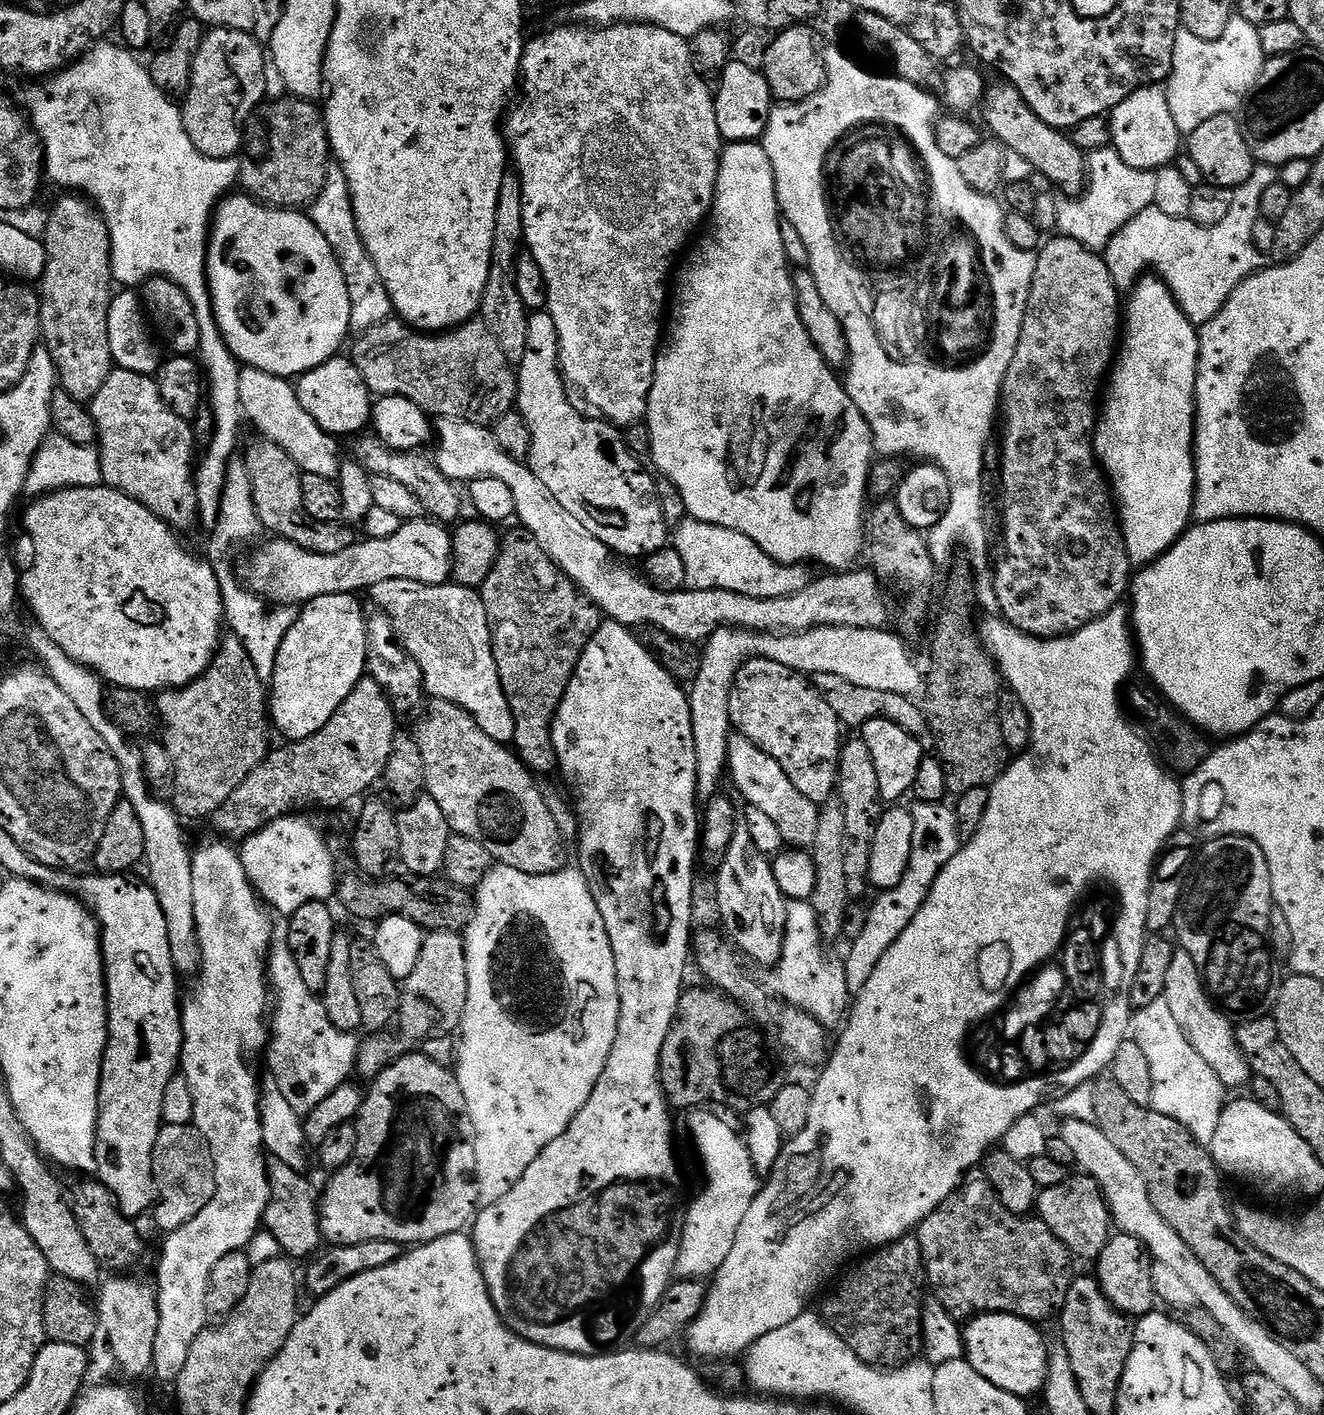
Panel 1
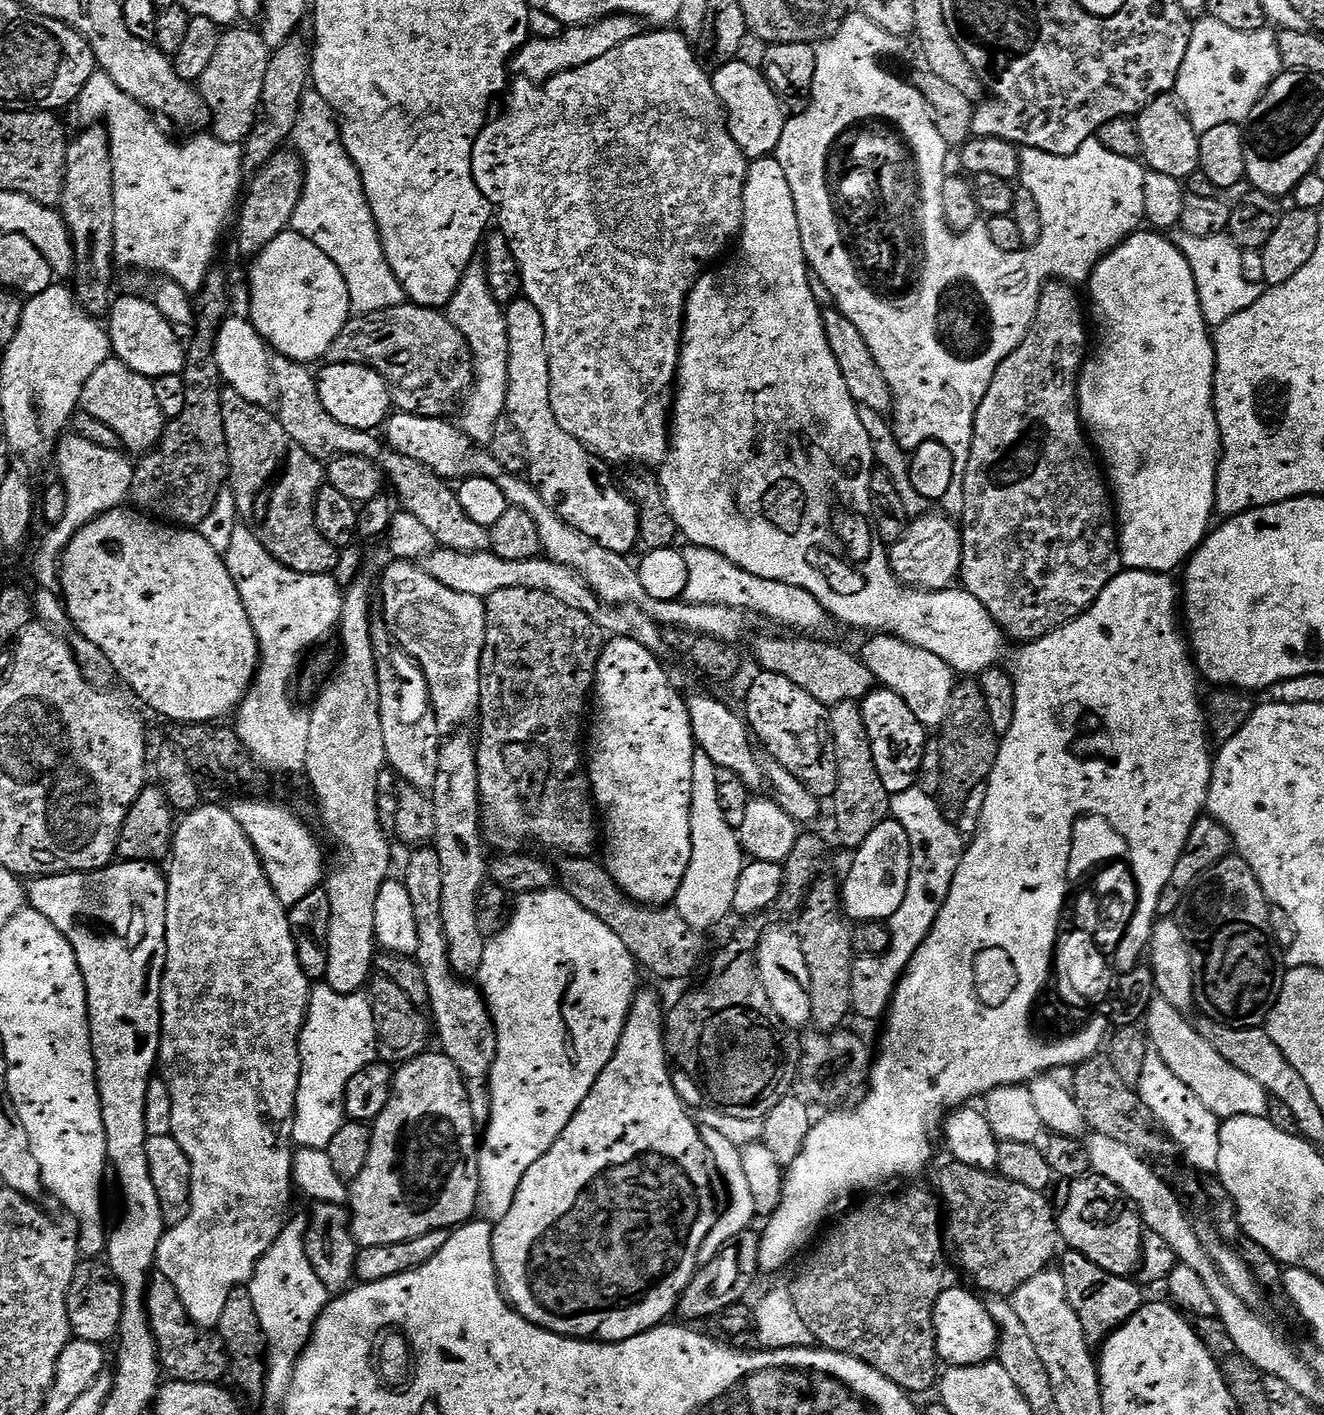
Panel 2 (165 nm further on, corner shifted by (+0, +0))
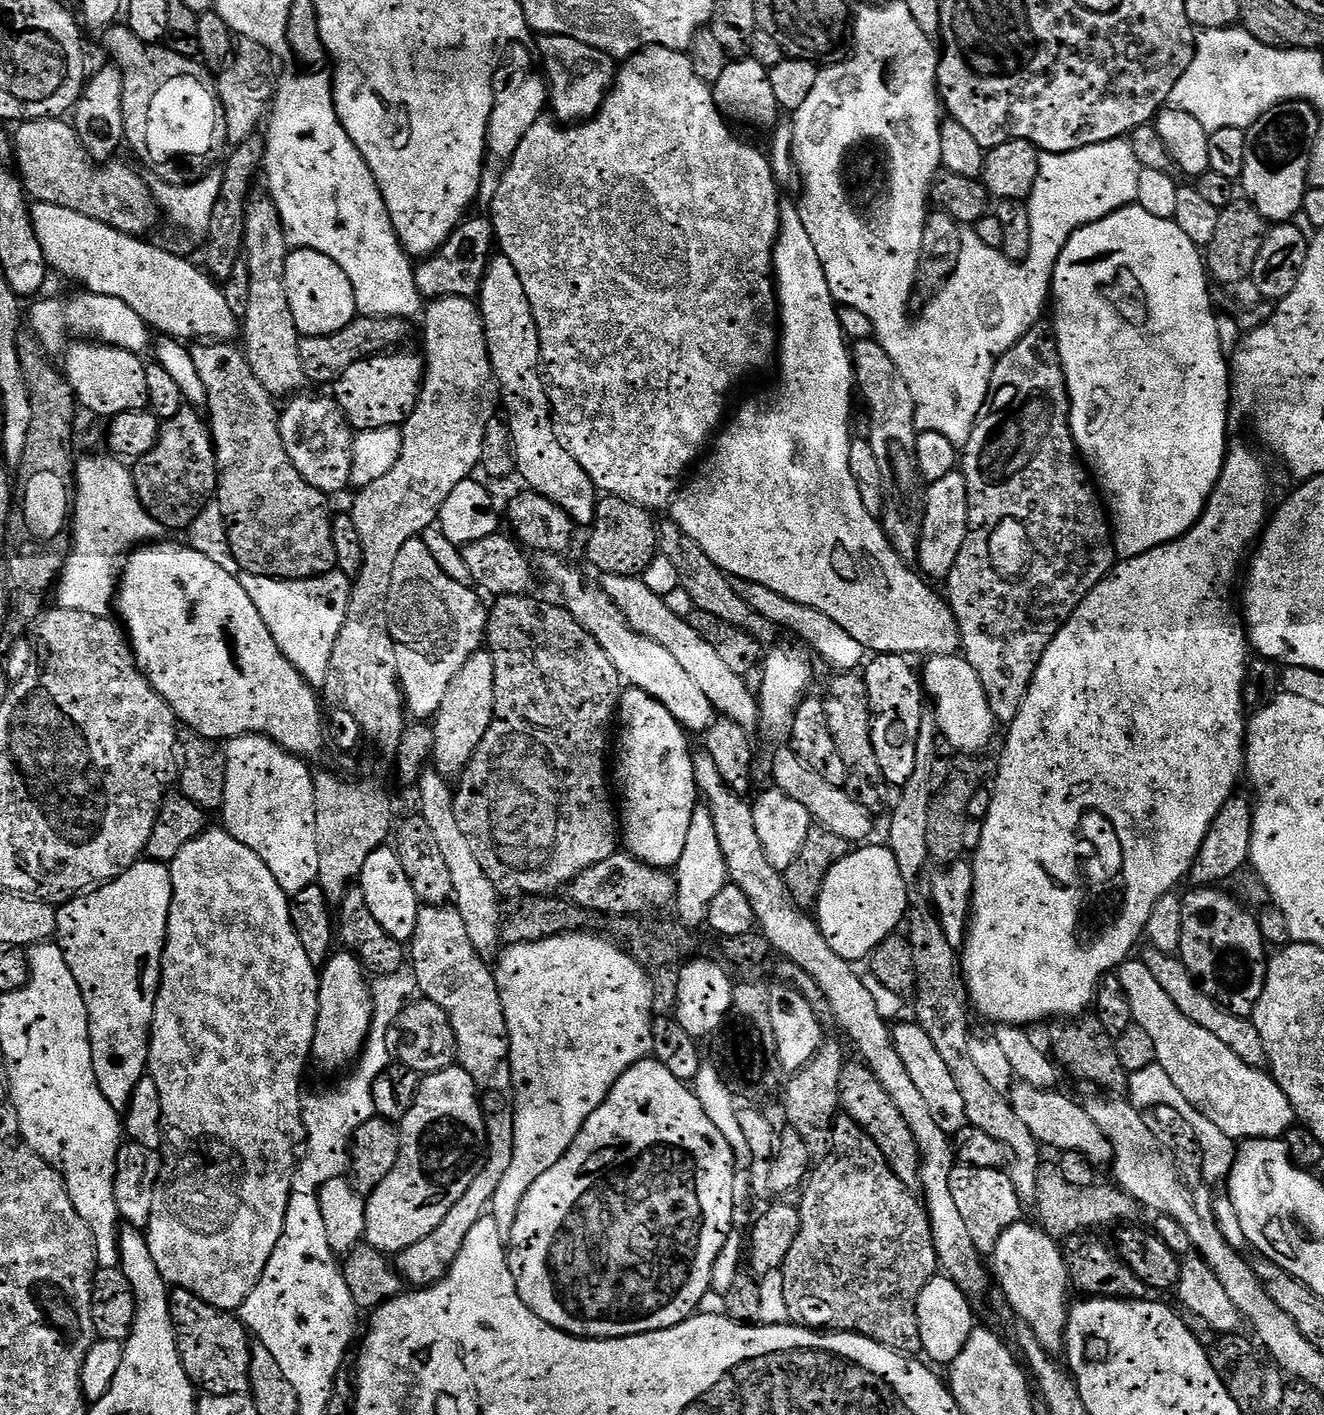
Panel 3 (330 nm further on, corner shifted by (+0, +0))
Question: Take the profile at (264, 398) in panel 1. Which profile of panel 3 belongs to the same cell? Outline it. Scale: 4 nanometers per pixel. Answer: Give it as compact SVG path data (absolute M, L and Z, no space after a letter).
M39 202L33 203L30 211L38 242L42 242L44 262L53 273L61 272L66 279L85 284L88 287L85 289L93 296L120 298L146 321L149 329L157 333L160 331L160 334L173 340L188 342L191 336L200 336L196 338L204 342L232 342L237 339L238 318L226 303L223 287L213 280L207 271L199 267L196 269L190 261L183 260L156 244L147 244L147 239L128 236L125 232L114 230L94 218L86 218L86 214L74 214L74 210Z

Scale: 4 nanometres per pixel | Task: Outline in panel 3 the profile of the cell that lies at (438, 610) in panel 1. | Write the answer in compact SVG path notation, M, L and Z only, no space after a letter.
M417 538L402 546L398 559L394 561L394 578L390 578L388 625L396 643L398 679L404 693L404 707L413 721L428 722L435 717L438 706L442 706L446 686L450 686L450 678L462 670L462 662L466 662L470 654L481 651L488 631L488 608L480 599L481 593L475 587L454 582L454 578L450 578L450 574L434 562L423 539Z

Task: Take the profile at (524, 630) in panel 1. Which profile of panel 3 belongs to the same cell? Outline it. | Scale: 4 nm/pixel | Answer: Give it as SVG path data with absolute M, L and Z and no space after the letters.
M531 595L523 596L497 596L491 601L488 608L488 631L486 633L486 650L490 653L494 662L494 718L490 722L490 730L486 730L486 738L482 738L482 742L478 746L478 750L474 754L474 758L470 758L470 762L464 767L458 779L455 781L456 792L452 796L454 802L454 818L458 818L458 826L462 830L462 834L466 837L463 847L466 849L467 855L478 858L478 866L482 866L482 870L486 872L486 878L490 878L490 882L494 882L494 886L501 893L516 892L512 894L523 894L526 896L547 896L549 894L559 893L565 886L571 884L572 880L578 874L582 874L582 870L590 870L590 866L598 866L598 862L606 862L606 858L610 858L618 850L618 812L614 807L614 796L610 791L610 764L604 759L610 756L610 741L614 736L614 721L618 716L620 707L620 694L622 691L622 681L618 670L614 670L614 666L610 663L610 658L606 654L606 650L602 650L602 646L598 646L598 642L585 628L577 622L576 619L568 612L567 607L556 604L543 604L540 600L531 600Z

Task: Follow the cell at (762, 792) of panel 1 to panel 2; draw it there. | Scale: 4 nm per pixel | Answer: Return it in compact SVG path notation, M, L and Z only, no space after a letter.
M689 695L687 701L692 736L696 739L697 749L710 754L717 768L733 772L749 790L760 787L763 789L766 784L764 769L761 761L759 759L756 761L756 756L752 753L753 741L750 739L750 730L745 719L738 712L737 714L731 712L722 701L715 700L712 696Z

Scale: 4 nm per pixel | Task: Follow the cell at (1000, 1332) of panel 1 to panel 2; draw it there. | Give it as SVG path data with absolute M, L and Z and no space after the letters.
M945 1287L934 1306L936 1354L945 1365L953 1368L989 1363L995 1357L996 1345L1000 1342L1000 1330L994 1318L990 1318L987 1303L983 1299L980 1301L981 1297L975 1291L972 1292L964 1288Z

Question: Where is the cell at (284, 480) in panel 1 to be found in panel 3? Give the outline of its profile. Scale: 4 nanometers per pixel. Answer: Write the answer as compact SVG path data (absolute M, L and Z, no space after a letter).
M200 342L197 348L191 349L194 367L198 370L198 375L202 378L202 383L206 388L206 419L211 427L212 439L215 441L216 462L217 462L217 486L215 493L215 503L220 505L222 510L222 518L226 522L226 534L230 542L230 550L236 559L237 569L241 573L249 572L255 576L265 576L266 578L274 578L275 580L309 580L315 576L324 576L327 572L336 568L336 551L334 550L334 542L332 541L332 522L334 512L328 509L330 504L329 497L318 491L314 486L310 486L310 482L306 482L306 478L302 478L302 474L298 474L298 470L294 470L294 462L290 462L290 454L286 454L286 446L282 442L282 434L278 423L278 408L275 408L273 397L262 386L262 382L258 382L258 378L254 378L254 370L250 370L250 362L248 357L235 343L232 342Z

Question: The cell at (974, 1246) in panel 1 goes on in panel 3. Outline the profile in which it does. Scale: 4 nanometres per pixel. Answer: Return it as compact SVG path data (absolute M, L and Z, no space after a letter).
M960 1164L952 1169L950 1188L954 1190L954 1203L966 1221L966 1230L970 1230L970 1238L974 1238L974 1246L981 1254L992 1253L1000 1235L1010 1226L1021 1223L1022 1201L1007 1171Z

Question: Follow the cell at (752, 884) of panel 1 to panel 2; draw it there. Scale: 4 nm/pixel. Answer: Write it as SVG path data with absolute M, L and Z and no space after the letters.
M768 928L758 936L756 945L756 973L760 975L766 998L778 1014L781 1025L803 1029L812 1019L810 1010L810 970L806 970L806 958L802 958L802 946L795 931L788 928Z

